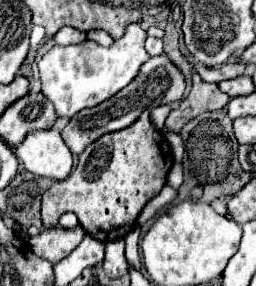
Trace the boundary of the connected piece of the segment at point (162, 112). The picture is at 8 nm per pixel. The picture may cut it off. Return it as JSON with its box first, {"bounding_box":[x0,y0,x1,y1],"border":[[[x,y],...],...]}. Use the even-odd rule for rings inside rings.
{"bounding_box":[150,104,170,128],"border":[[[168,104],[156,106],[156,108],[150,110],[150,118],[152,118],[152,122],[154,122],[156,128],[162,128],[162,126],[164,126],[164,120],[166,120],[168,114],[170,114],[170,106],[168,106]]]}

